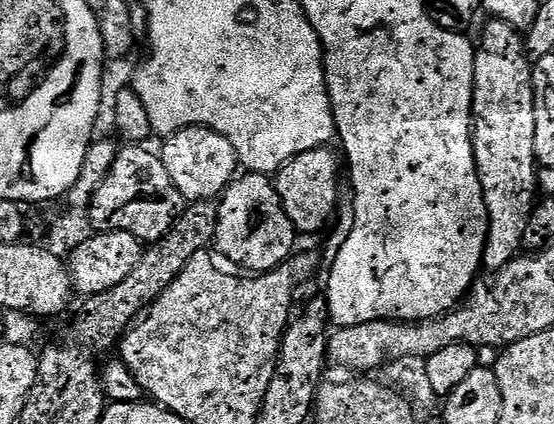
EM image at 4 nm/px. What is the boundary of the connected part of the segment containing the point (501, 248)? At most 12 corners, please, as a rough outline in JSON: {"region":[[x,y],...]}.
{"region":[[490,19],[474,52],[481,266],[519,258],[536,206],[534,80]]}

